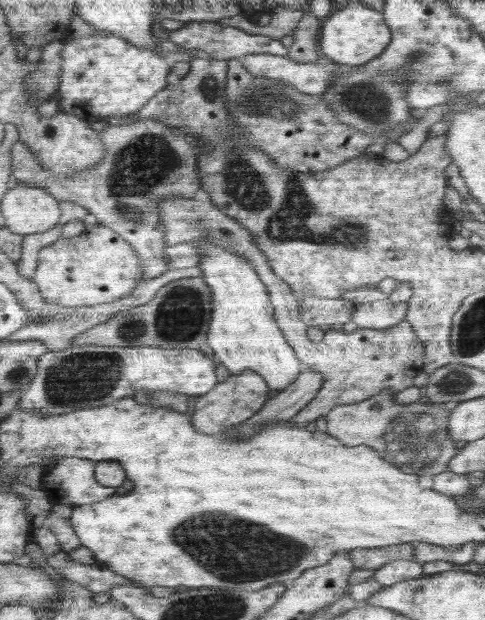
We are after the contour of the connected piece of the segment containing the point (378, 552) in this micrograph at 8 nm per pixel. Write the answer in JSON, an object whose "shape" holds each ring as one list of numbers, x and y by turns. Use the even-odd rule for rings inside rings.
{"shape":[[411,543,396,544,381,548,356,548,349,551,355,569,380,569,396,560,415,561,415,546]]}

